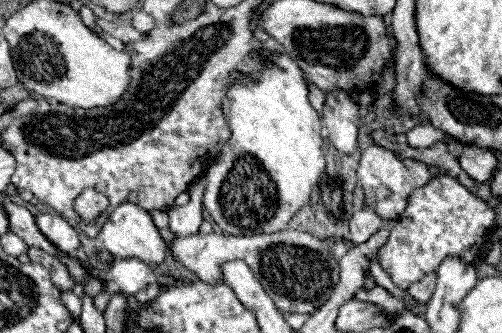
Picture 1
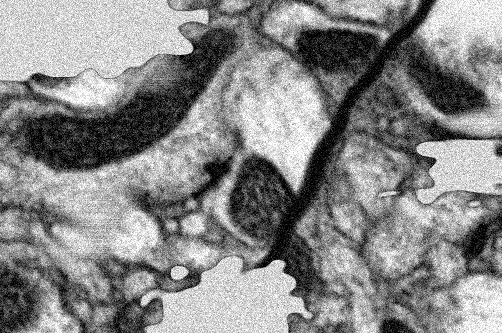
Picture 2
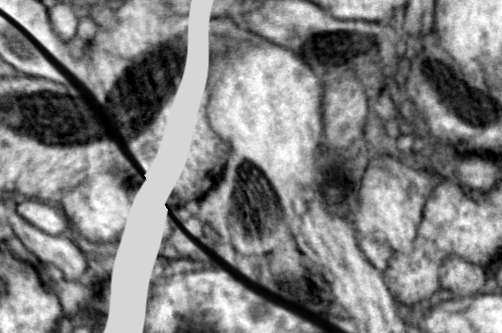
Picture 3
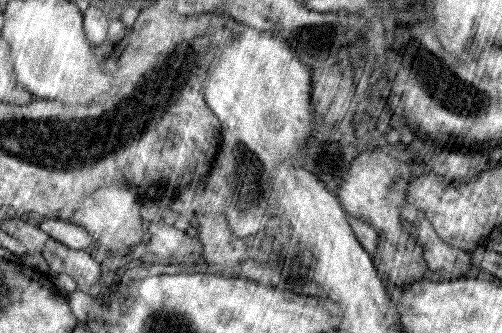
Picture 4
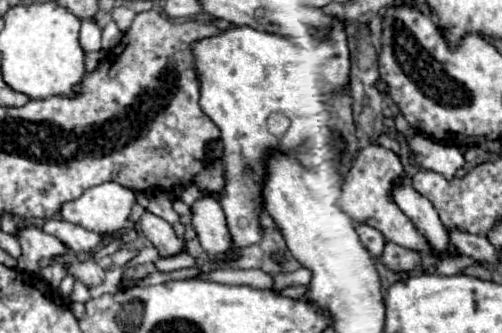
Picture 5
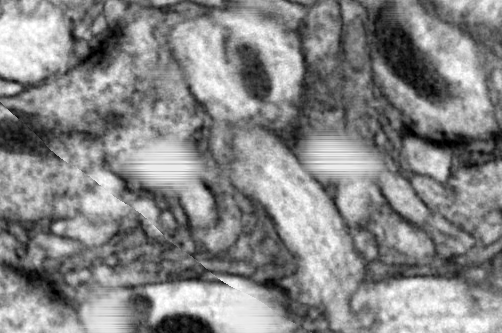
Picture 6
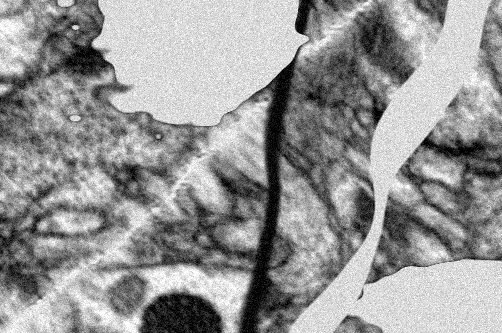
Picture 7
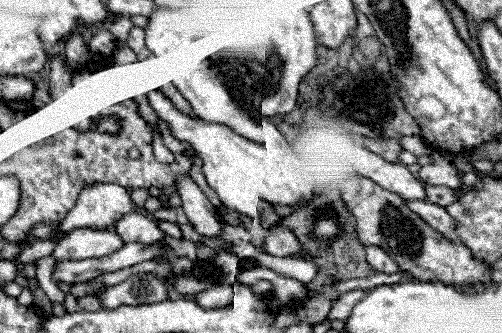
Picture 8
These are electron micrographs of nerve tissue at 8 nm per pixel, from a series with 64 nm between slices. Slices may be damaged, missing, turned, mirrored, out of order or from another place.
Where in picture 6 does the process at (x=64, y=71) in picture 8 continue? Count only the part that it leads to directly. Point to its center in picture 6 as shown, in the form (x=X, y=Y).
(x=80, y=53)

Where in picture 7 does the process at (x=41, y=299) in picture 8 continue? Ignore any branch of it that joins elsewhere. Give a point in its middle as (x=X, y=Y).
(x=21, y=256)

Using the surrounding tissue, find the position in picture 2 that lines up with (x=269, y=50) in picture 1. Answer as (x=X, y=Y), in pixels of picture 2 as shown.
(x=279, y=57)

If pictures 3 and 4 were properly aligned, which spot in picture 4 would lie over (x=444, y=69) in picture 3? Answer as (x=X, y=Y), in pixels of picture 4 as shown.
(x=435, y=60)

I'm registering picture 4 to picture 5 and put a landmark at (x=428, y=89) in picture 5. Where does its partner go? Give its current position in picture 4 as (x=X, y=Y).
(x=435, y=93)

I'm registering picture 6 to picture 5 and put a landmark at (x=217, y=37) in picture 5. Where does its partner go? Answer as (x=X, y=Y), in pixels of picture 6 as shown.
(x=209, y=26)

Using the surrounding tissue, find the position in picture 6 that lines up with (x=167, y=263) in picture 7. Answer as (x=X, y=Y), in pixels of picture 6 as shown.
(x=170, y=281)

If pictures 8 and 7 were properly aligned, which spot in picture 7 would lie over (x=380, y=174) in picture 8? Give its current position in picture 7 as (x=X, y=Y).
(x=345, y=157)

